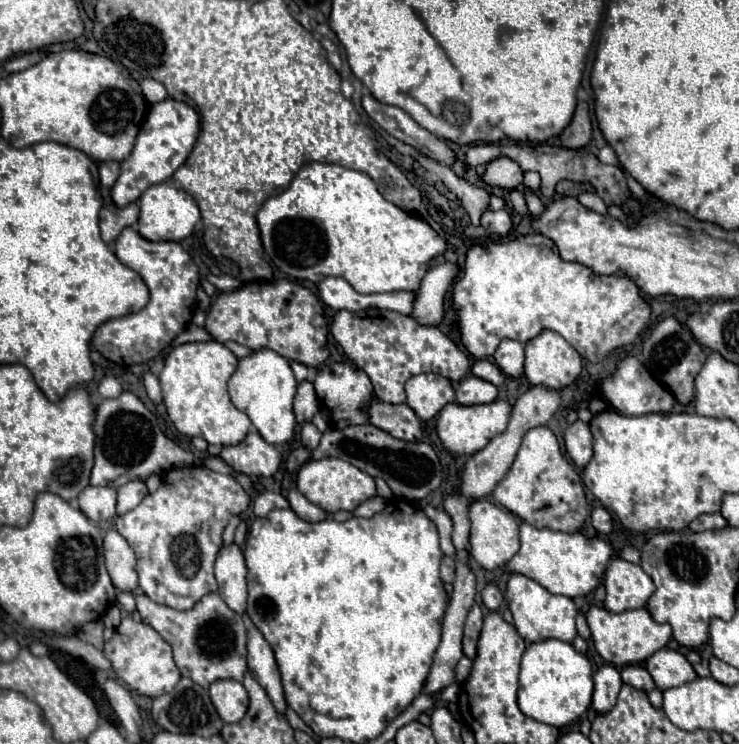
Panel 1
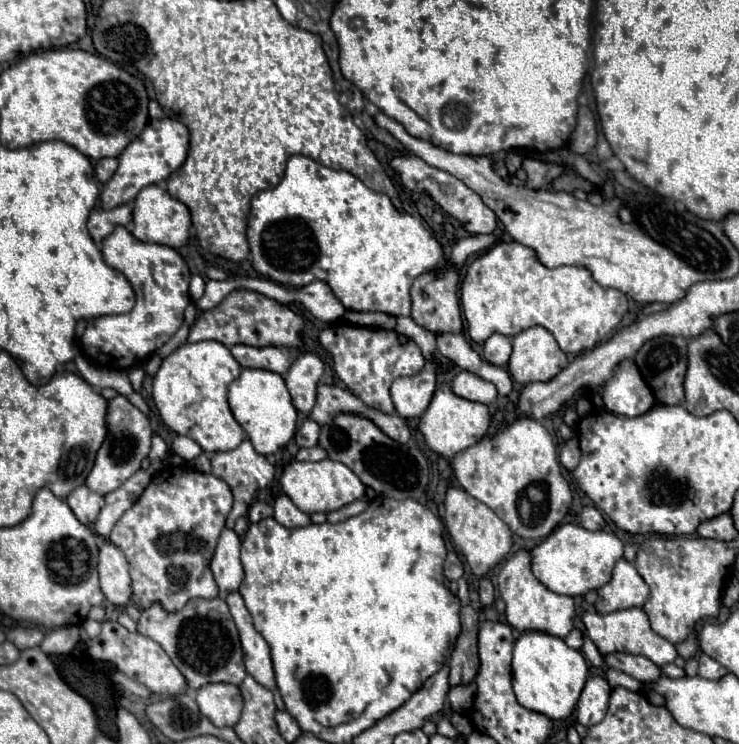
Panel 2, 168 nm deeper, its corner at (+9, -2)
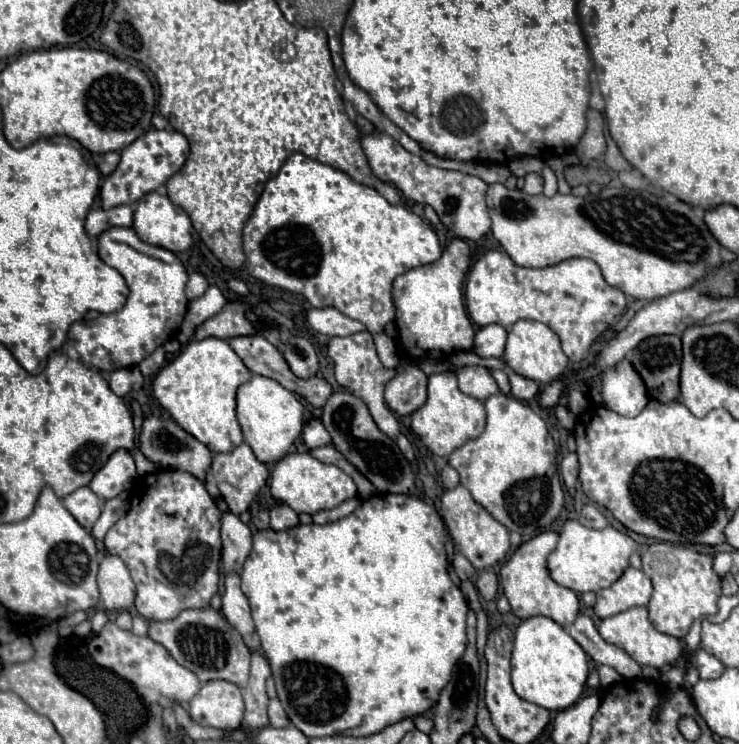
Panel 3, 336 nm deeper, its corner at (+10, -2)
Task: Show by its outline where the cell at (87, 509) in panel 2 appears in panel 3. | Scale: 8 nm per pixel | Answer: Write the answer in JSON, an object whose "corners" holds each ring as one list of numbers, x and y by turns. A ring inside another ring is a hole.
{"corners":[[78,488,72,494,68,494,64,500,64,506,70,510,70,514,78,520,80,526,84,526,88,532,92,530,94,522,104,510,104,500,98,498,90,488]]}

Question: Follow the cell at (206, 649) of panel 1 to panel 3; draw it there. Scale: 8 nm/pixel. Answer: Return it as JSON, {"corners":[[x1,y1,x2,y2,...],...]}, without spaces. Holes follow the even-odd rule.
{"corners":[[212,606,198,608,198,610,182,610,174,620,150,620,148,622,148,636,162,644,170,656,180,662,184,668,192,670,200,682,208,680,228,680,240,688,248,682,250,672,250,650,242,642,242,636,230,626,230,622]]}

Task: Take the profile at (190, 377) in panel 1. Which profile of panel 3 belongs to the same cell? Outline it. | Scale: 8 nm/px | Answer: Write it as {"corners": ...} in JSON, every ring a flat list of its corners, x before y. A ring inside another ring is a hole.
{"corners":[[220,338,190,340,174,360,154,378,152,392,160,406,196,440,212,452,228,452,242,444,242,430,236,420,236,388,250,380,250,370]]}

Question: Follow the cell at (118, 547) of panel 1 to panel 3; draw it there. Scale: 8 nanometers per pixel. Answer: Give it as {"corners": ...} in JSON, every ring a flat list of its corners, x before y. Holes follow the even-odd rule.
{"corners":[[108,554,102,558,98,570,98,588,106,610,128,610,134,604,134,582,120,556]]}

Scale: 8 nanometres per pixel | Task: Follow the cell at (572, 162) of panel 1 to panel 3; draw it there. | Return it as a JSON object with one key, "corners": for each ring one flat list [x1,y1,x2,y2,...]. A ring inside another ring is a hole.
{"corners":[[530,172,530,174,526,174,524,180,526,180,526,184,524,184,522,192,526,192,526,194,540,194,540,192,542,192,542,184,544,184,544,180,542,180,540,174]]}

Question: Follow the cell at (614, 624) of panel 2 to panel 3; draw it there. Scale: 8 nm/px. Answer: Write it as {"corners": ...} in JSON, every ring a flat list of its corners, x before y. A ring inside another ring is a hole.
{"corners":[[644,606,630,608,626,612,620,612,620,614,614,614,610,618,604,618,602,624,598,626,598,632,608,644,614,644,614,646,622,648,638,664,646,664,646,666,652,666,652,668,662,668,666,664,672,664,682,652,682,650,678,650,678,638,662,634,652,626,652,622,648,618,648,610]]}

